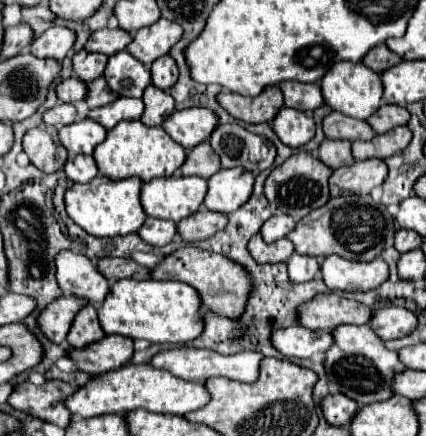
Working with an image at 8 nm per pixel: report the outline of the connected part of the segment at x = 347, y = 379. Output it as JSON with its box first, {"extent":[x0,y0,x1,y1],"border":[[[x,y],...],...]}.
{"extent":[325,324,405,406],"border":[[[343,324],[331,332],[333,346],[325,352],[325,372],[333,390],[349,396],[359,406],[367,406],[373,402],[381,402],[393,396],[391,378],[395,372],[405,370],[399,362],[397,352],[391,352],[383,346],[383,340],[365,326]]]}

